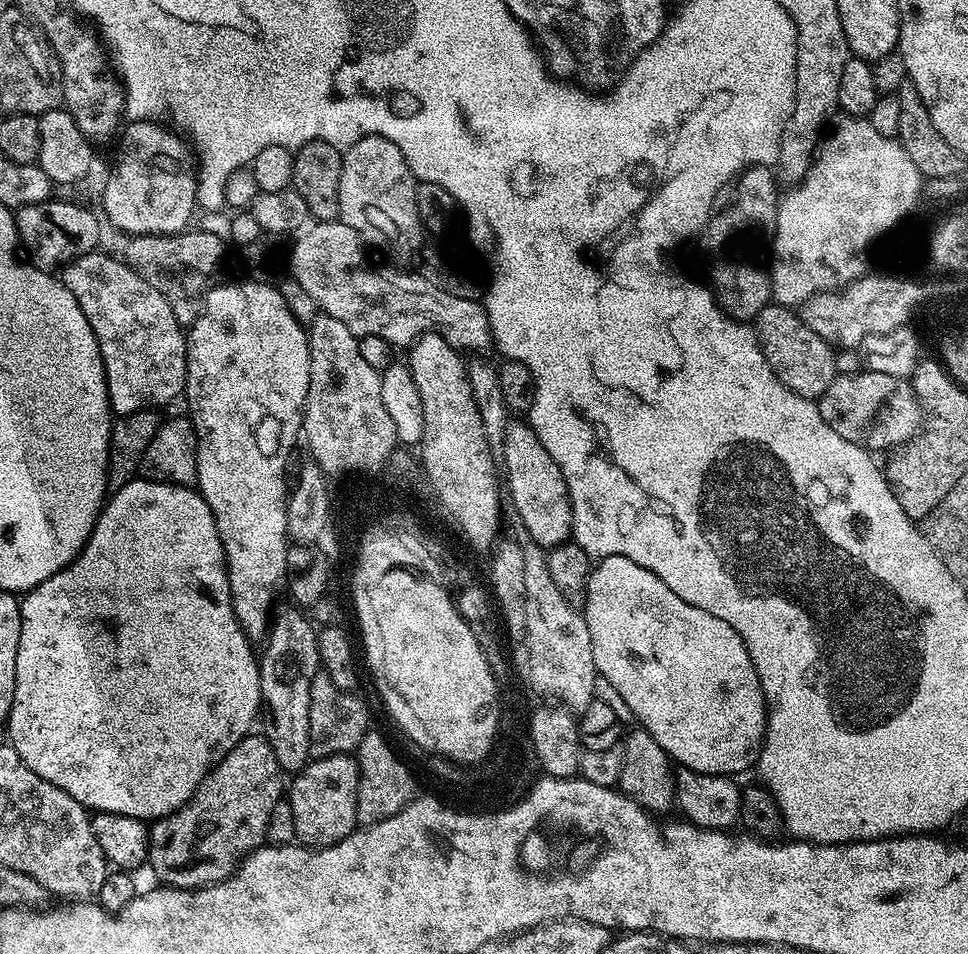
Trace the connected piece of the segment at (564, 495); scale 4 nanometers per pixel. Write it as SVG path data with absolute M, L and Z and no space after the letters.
M527 422L506 424L504 450L502 476L533 541L545 550L567 541L572 536L572 500L558 462L550 458L546 446L538 442L538 434L534 434Z

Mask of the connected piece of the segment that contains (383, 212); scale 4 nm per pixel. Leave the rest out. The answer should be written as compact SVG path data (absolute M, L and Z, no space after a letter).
M380 135L363 136L343 151L342 158L338 218L343 224L354 229L367 247L378 248L388 254L392 253L396 246L410 248L418 245L422 240L422 232L424 233L424 224L417 206L418 181L398 146Z

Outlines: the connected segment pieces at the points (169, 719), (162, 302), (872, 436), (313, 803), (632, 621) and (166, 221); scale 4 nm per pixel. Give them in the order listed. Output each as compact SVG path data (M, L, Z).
M133 478L129 480L126 486L115 489L107 497L104 509L100 511L100 517L96 519L94 530L90 534L90 538L86 542L86 546L80 551L79 556L67 564L58 574L54 574L50 578L46 578L46 582L42 582L37 588L31 588L29 592L23 593L20 600L20 613L22 614L22 638L18 638L18 678L14 686L14 706L8 715L8 723L6 731L7 738L14 750L21 755L23 762L30 770L34 770L34 774L38 774L39 778L58 786L58 789L66 791L71 798L77 800L84 808L97 812L113 812L114 814L126 814L130 818L138 818L145 822L155 822L161 816L169 816L170 813L176 812L190 797L194 794L194 790L202 782L204 775L220 761L225 754L234 748L234 746L253 731L252 723L257 720L258 713L262 708L260 698L260 662L257 653L252 653L254 648L253 641L249 640L248 635L241 630L239 622L236 621L236 615L232 609L232 595L230 594L230 586L228 585L228 566L224 558L224 547L220 541L218 534L218 526L214 522L214 514L210 510L210 506L205 502L204 497L200 495L195 487L185 486L182 484L157 484L155 480L145 480L143 478Z
M99 250L87 252L63 265L62 279L66 290L78 298L82 314L94 330L94 338L100 347L106 386L108 387L108 405L117 417L129 416L132 412L159 409L159 404L168 404L175 396L179 397L184 390L184 379L188 369L188 342L185 329L174 318L170 302L146 282L138 278L130 266L118 262L113 256L107 256Z
M867 370L849 376L837 374L819 396L818 407L834 434L842 434L846 442L854 442L860 448L869 450L895 449L909 443L922 428L922 409L916 400L916 392L905 377L894 374Z
M348 754L313 759L301 772L291 777L286 799L294 810L294 830L301 845L325 848L342 842L342 838L356 831L359 781L360 767Z
M608 556L606 559L599 561L588 573L588 589L584 595L582 605L582 613L586 620L586 624L590 630L591 645L594 652L594 666L597 673L606 678L618 690L619 695L627 706L633 711L634 721L643 731L650 734L650 738L654 738L654 742L658 742L658 746L662 746L662 750L667 754L668 759L675 762L681 768L689 768L695 772L715 772L717 774L737 774L748 764L748 755L755 753L759 749L764 739L764 729L768 722L768 706L764 703L764 695L762 694L762 686L758 682L758 670L754 670L754 662L750 658L750 654L746 650L746 642L742 642L742 638L738 634L738 630L734 630L734 626L730 626L730 622L722 622L722 618L714 618L714 614L706 614L706 610L698 610L698 606L690 606L690 602L682 602L682 598L678 598L678 594L674 594L674 590L670 590L670 586L666 586L666 582L662 582L662 578L658 578L650 570L646 570L642 566L638 566L638 562L630 562L630 558L622 558L621 556Z
M137 120L123 129L120 140L120 153L116 156L116 165L104 184L103 215L114 226L130 236L173 236L175 232L185 231L189 227L188 219L192 211L197 211L196 186L197 177L193 175L194 160L188 157L189 145L175 136L175 131L167 132L160 122Z

